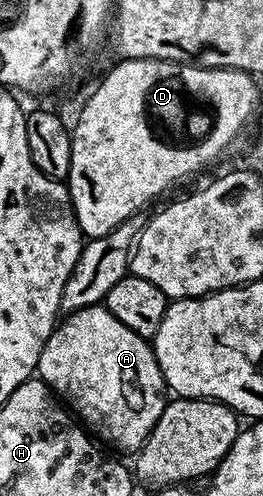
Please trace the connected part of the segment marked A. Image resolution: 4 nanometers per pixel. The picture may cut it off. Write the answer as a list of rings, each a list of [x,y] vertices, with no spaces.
[[[103,305],[65,314],[52,328],[36,371],[61,400],[68,399],[79,422],[109,448],[117,447],[112,448],[117,452],[140,450],[166,402],[164,375],[153,344],[122,325]]]

